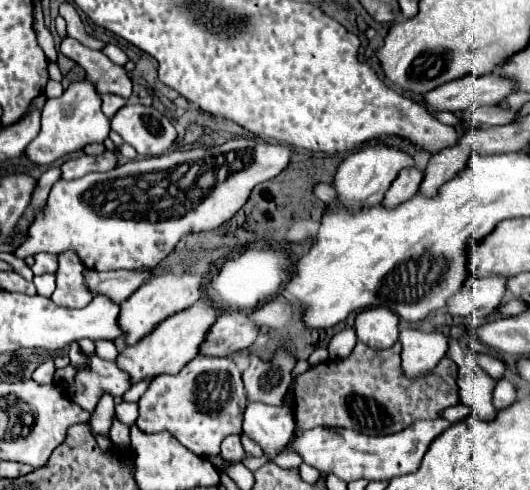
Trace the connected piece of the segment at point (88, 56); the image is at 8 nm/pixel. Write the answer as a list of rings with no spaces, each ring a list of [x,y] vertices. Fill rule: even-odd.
[[[66,38],[60,44],[60,52],[86,70],[86,78],[96,84],[98,94],[120,94],[122,98],[130,98],[132,80],[128,78],[126,70],[112,64],[102,52],[90,50],[72,38]]]

